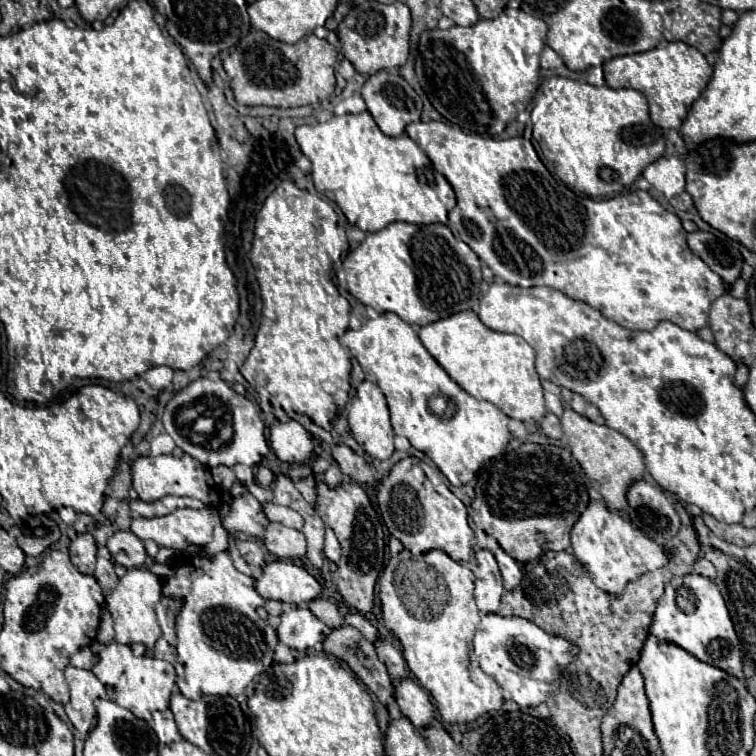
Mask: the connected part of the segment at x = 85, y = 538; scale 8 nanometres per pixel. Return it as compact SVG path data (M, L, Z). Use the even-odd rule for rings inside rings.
M79 534L71 546L71 562L81 570L83 574L93 574L95 572L95 562L97 562L97 544L91 534Z

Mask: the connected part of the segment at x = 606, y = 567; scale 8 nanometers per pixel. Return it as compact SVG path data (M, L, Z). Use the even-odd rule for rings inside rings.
M591 500L587 510L575 522L571 530L571 544L577 560L587 568L595 586L615 598L625 592L625 586L631 580L641 578L645 572L663 568L671 560L671 554L661 544L645 536L631 522L625 522L619 512L611 512L597 500Z

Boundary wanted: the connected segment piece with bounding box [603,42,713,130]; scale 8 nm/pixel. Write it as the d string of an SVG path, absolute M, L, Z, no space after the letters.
M667 42L665 46L647 52L611 58L603 64L603 72L605 84L609 88L633 88L647 98L655 126L677 130L683 124L691 104L705 90L713 68L695 46L689 46L685 42Z

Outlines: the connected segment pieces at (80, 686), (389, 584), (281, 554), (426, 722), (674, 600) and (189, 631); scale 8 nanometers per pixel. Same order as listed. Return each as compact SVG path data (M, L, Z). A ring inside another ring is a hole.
M75 666L65 668L65 678L71 688L71 710L67 710L67 716L81 734L89 734L97 724L93 702L97 698L107 698L105 686L91 670L81 670Z
M431 550L419 560L413 560L407 552L405 556L397 554L389 559L378 578L378 597L385 628L399 638L409 670L415 674L421 686L431 692L443 722L449 724L467 724L503 706L501 686L481 672L481 668L477 666L479 660L475 656L475 648L471 652L471 640L473 636L475 638L477 626L481 626L481 616L485 614L475 604L473 582L473 572L467 566L451 560L443 550Z
M269 524L265 530L265 546L277 558L303 558L307 556L307 540L303 532L289 530L283 524ZM295 540L299 544L295 544Z
M405 678L395 682L395 698L403 716L407 716L415 728L431 726L435 720L435 706L431 704L429 694L415 680Z
M687 574L677 576L665 586L665 594L657 602L657 610L653 614L651 634L657 634L657 638L667 642L677 642L677 646L689 650L693 656L701 658L703 662L709 662L737 678L743 680L741 670L741 650L739 650L739 638L735 634L727 604L717 588L717 584L701 574ZM685 588L689 594L693 594L693 604L681 606L679 592Z
M227 552L215 558L181 556L173 562L175 576L163 582L163 594L183 598L185 604L177 616L176 683L185 698L197 700L207 694L239 696L249 682L273 664L277 632L257 616L255 608L265 600L257 594L251 576L239 570L221 570L219 564L233 564Z

